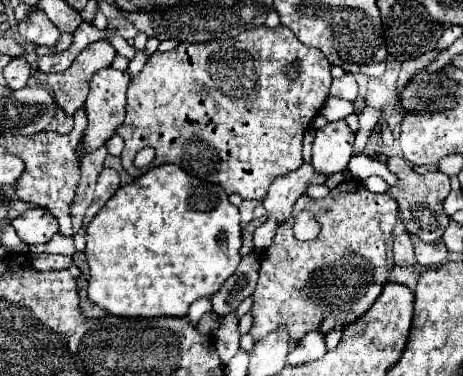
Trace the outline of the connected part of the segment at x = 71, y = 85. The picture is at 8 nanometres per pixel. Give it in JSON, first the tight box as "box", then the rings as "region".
{"box":[37,40,115,114],"region":[[[107,40],[91,42],[85,50],[79,52],[79,56],[73,60],[73,64],[61,72],[61,74],[43,74],[37,72],[37,78],[41,84],[45,84],[49,90],[53,90],[57,104],[67,114],[75,114],[89,92],[91,76],[105,66],[111,66],[115,58],[115,48]]]}

